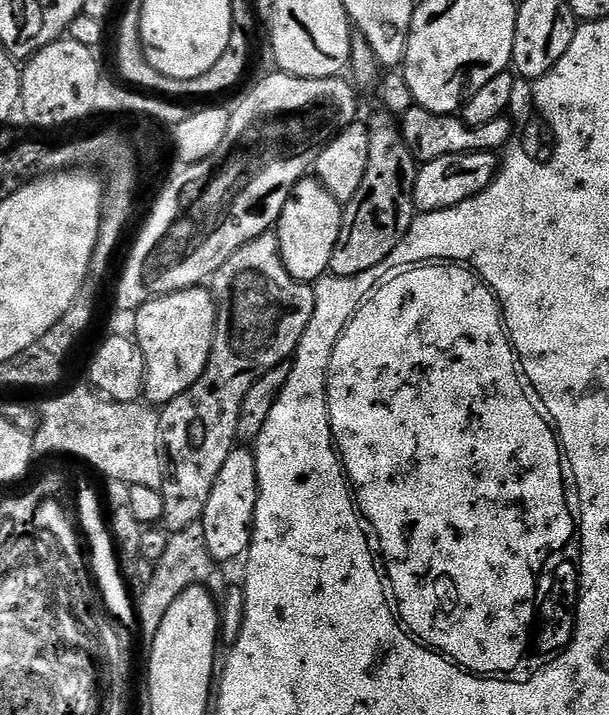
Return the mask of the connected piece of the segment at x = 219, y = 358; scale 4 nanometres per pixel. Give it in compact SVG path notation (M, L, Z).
M275 231L262 233L230 254L230 258L226 258L224 265L212 276L210 291L216 303L216 329L206 370L202 370L202 378L198 378L190 390L178 394L178 398L159 409L160 446L170 473L165 475L159 490L164 507L162 524L169 533L185 530L191 524L203 521L214 478L218 478L218 470L222 470L222 465L237 443L236 431L242 398L250 394L250 386L254 386L262 374L285 363L295 353L306 326L310 326L310 318L314 318L315 287L303 280L295 280L286 270Z

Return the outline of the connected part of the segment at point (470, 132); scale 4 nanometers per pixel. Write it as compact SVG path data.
M413 106L406 110L399 121L400 132L404 136L410 154L420 164L429 164L443 156L457 156L467 152L495 153L512 136L513 121L501 118L486 122L486 126L466 126L459 115L439 116L430 110Z

